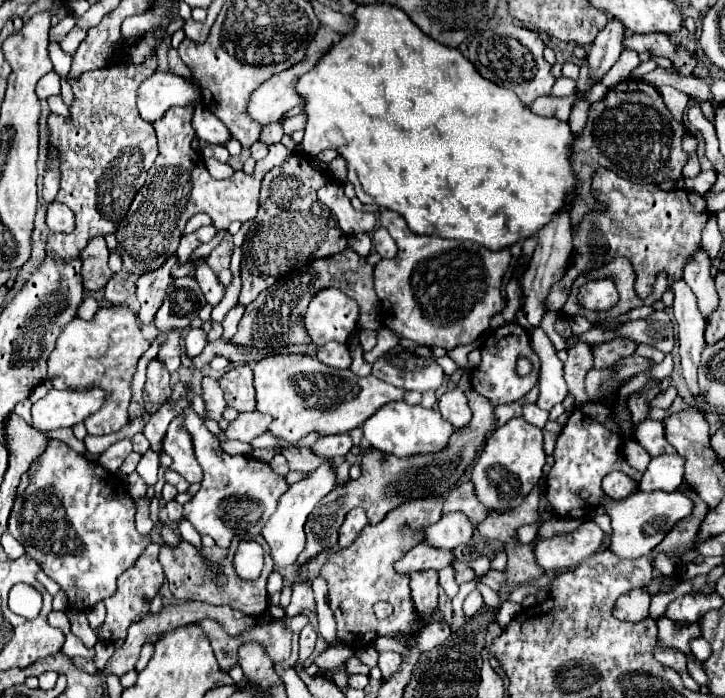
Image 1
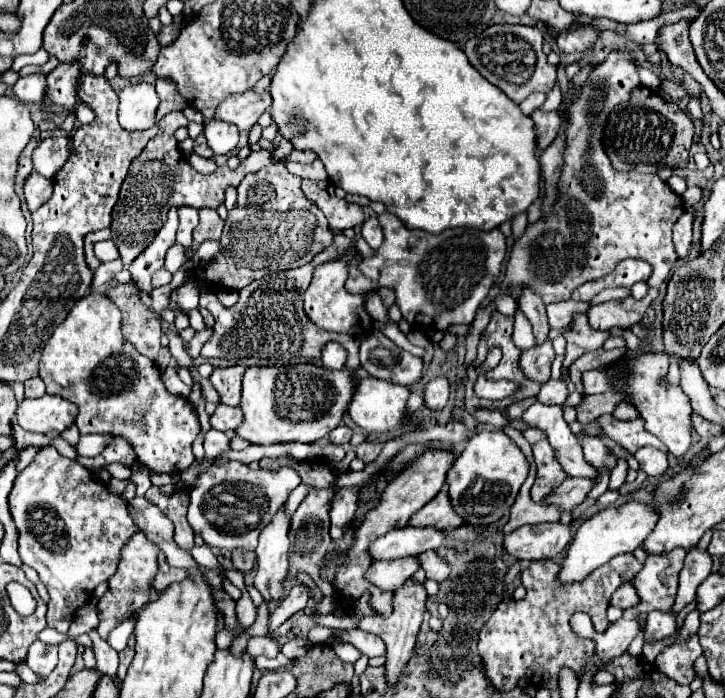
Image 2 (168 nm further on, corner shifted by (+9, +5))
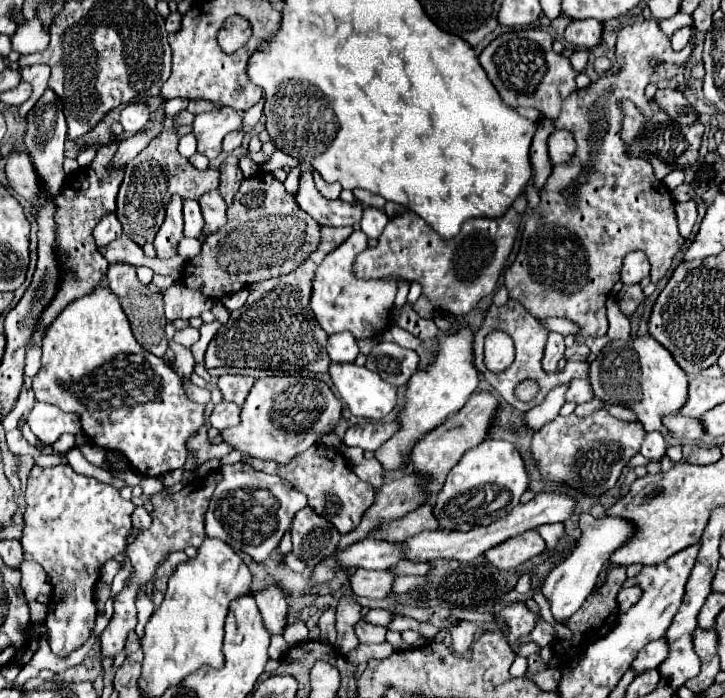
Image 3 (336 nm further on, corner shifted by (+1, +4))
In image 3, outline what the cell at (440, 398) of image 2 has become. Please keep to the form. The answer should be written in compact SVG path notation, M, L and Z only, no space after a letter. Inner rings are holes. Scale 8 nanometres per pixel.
M462 328L456 334L446 334L440 338L440 348L434 354L434 360L428 364L426 370L418 370L414 378L408 382L408 404L406 410L400 414L402 430L386 442L386 446L380 446L376 450L376 460L382 462L386 470L396 470L406 458L406 448L418 440L424 432L434 430L442 420L456 414L470 398L470 394L478 386L478 372L472 364L472 332L468 328Z

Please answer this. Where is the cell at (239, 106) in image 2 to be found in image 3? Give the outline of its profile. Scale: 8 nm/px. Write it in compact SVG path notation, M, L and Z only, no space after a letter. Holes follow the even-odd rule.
M228 106L198 114L194 120L194 136L198 138L198 152L206 158L216 158L222 152L222 138L241 128L242 114L236 110L230 110Z

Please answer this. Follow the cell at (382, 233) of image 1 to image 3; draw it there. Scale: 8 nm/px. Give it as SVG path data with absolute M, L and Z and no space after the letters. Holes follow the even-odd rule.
M366 208L364 210L364 218L362 218L362 230L370 236L370 238L374 238L374 240L378 240L380 238L380 234L382 234L382 230L384 230L384 226L386 226L386 222L388 222L388 216L382 212L382 210L376 210L376 208Z

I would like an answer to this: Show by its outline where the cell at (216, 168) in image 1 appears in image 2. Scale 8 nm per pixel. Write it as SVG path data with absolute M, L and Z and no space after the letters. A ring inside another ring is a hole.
M192 153L192 155L188 157L188 161L190 161L190 165L192 165L198 173L212 173L212 171L216 169L216 163L214 163L212 159L202 159L202 157L198 157L196 153Z

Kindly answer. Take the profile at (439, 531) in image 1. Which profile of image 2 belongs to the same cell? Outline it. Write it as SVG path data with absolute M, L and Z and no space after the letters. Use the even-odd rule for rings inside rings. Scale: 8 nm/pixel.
M402 527L378 537L370 545L370 555L376 561L392 561L402 557L416 557L428 549L438 549L446 541L444 533L434 527Z

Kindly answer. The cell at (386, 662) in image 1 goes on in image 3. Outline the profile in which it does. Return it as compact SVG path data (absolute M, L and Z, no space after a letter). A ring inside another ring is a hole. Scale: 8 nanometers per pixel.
M358 622L356 624L356 636L358 636L360 644L382 644L382 642L386 642L386 628Z

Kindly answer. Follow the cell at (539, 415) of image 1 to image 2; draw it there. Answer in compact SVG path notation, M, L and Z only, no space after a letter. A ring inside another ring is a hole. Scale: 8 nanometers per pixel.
M536 401L530 405L524 415L524 423L538 427L548 435L548 441L556 453L558 463L570 477L596 477L598 471L586 463L578 439L568 429L568 423L562 417L560 405L544 405Z

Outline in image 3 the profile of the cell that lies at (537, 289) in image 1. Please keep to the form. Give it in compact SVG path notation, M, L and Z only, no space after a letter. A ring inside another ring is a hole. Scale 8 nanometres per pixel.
M550 332L548 340L546 340L546 348L544 348L544 358L542 358L542 366L546 372L556 370L558 360L564 356L564 338L562 334Z

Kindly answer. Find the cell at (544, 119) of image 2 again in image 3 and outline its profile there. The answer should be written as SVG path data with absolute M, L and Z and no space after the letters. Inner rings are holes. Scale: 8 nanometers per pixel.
M554 130L548 138L548 154L554 164L566 162L574 154L574 138L568 130Z

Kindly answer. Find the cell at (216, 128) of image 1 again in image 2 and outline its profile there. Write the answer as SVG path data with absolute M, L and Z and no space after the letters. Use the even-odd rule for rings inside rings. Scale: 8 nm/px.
M206 121L204 135L214 155L228 155L238 145L238 129L224 121Z

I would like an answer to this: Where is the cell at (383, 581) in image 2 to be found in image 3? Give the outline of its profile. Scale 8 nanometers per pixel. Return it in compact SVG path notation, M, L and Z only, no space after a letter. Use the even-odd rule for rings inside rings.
M358 568L354 576L350 576L350 584L354 594L366 598L386 598L392 594L394 574L390 570L366 570Z

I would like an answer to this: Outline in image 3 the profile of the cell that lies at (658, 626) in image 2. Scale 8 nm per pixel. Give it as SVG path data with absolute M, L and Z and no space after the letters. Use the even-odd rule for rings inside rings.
M658 638L658 640L646 644L646 648L632 662L632 668L636 672L644 672L644 670L650 670L650 668L658 668L658 664L664 662L666 654L668 654L668 640L666 638Z

